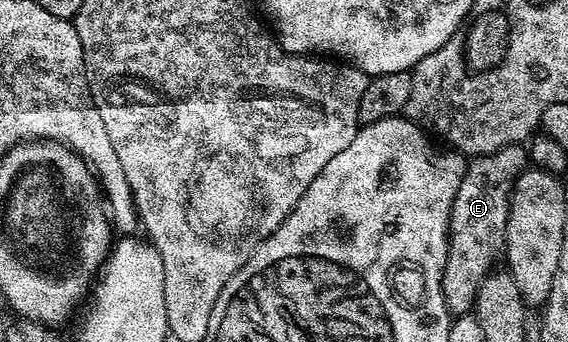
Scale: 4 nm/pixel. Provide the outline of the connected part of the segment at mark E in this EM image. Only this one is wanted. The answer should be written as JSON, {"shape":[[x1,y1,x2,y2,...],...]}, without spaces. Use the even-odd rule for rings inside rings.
{"shape":[[521,144,509,145,495,153,473,158,467,164,466,174,460,183,460,191,456,191,456,199,452,203,448,259,442,276,442,290,451,314,466,315,473,310,476,295,480,291,480,283,497,266,494,264,503,260,506,251,506,228,510,218,510,194,514,191,514,184,518,182,518,176,527,167,528,153]]}

